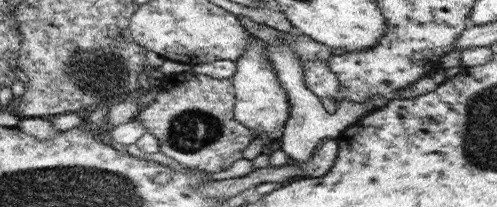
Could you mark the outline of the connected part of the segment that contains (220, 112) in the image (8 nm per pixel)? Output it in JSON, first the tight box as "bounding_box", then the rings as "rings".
{"bounding_box":[137,71,256,174],"rings":[[[194,71],[183,72],[165,76],[157,89],[155,100],[145,105],[137,118],[142,120],[146,131],[158,138],[159,149],[163,154],[176,160],[182,167],[210,174],[224,171],[243,158],[244,150],[256,135],[234,117],[236,93],[230,78],[214,78]]]}

